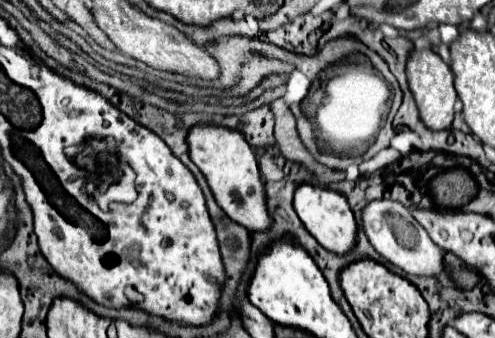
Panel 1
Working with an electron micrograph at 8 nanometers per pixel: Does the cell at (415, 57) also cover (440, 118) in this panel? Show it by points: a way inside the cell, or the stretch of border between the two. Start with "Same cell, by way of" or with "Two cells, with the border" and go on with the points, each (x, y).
Same cell, by way of (433, 62), (437, 85)

